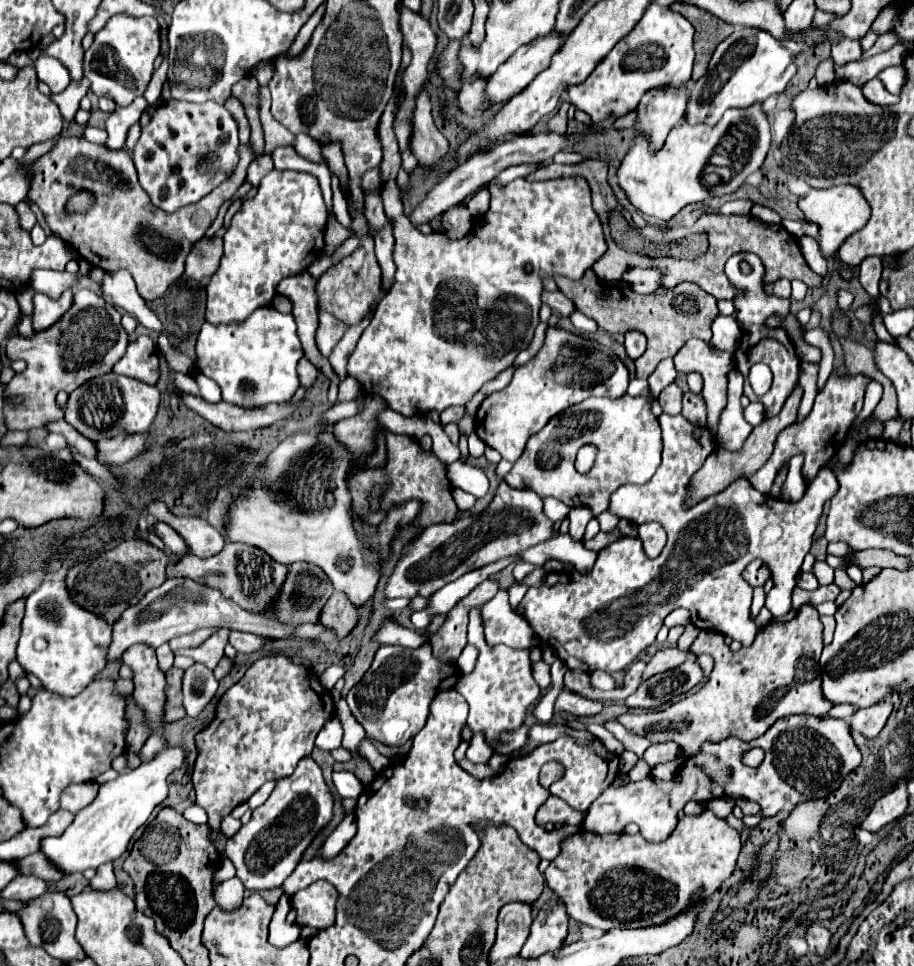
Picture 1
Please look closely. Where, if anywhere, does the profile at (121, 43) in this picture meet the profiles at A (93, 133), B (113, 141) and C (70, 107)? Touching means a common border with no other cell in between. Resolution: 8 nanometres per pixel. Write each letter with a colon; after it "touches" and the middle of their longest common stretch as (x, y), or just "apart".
A: apart
B: touches (130, 103)
C: touches (89, 81)

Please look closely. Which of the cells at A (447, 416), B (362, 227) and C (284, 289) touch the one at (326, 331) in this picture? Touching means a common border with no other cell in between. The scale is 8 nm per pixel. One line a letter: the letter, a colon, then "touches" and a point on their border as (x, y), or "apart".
A: apart
B: touches (333, 316)
C: touches (314, 337)

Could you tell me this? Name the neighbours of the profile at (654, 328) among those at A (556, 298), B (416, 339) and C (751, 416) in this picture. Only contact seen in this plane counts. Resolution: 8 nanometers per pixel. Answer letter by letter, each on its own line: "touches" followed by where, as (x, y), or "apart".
A: touches (568, 298)
B: touches (569, 278)
C: apart

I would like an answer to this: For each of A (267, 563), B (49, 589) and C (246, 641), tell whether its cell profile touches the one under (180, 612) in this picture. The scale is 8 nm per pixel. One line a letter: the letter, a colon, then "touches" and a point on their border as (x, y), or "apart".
A: touches (219, 591)
B: touches (109, 642)
C: touches (253, 633)

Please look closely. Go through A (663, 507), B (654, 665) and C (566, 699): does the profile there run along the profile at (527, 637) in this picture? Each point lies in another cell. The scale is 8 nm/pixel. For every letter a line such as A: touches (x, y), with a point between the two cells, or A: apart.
A: touches (533, 630)
B: apart
C: apart

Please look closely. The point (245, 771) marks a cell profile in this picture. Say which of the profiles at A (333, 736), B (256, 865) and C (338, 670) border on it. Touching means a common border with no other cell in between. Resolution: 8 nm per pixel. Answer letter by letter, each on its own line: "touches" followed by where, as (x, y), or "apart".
A: touches (320, 729)
B: touches (294, 769)
C: touches (322, 684)

